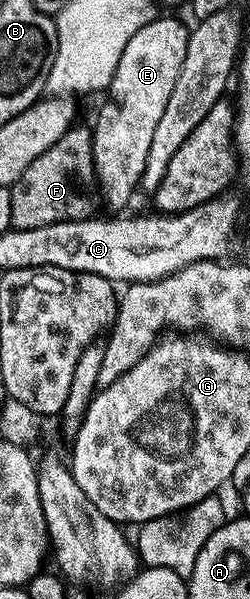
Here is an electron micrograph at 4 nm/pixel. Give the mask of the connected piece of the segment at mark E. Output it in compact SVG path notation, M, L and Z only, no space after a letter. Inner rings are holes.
M155 17L127 41L127 49L119 57L115 77L107 88L109 100L98 109L97 120L91 123L97 186L104 202L106 199L113 207L127 206L129 198L138 194L151 140L183 67L189 32L190 28L177 19Z

